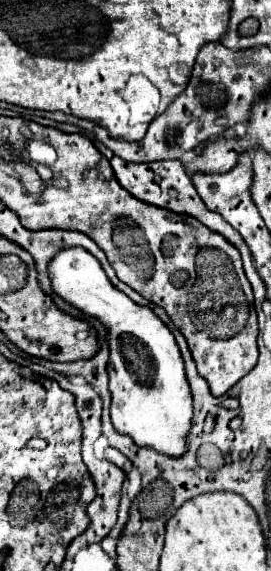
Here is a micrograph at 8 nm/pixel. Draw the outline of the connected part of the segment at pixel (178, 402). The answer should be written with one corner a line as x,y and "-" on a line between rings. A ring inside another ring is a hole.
63,247
47,263
47,275
53,291
65,303
95,317
107,329
113,427
141,447
181,455
187,447
185,435
191,427
193,405
183,359
169,327
149,307
141,307
121,293
107,279
101,263
83,247

